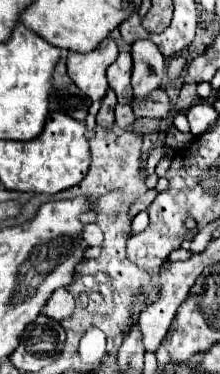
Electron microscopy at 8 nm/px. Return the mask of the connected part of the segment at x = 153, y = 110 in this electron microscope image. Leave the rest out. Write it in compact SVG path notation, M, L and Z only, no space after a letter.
M163 90L151 94L143 106L135 106L135 102L131 102L131 106L137 118L167 118L171 112L171 108L167 108L167 94Z

